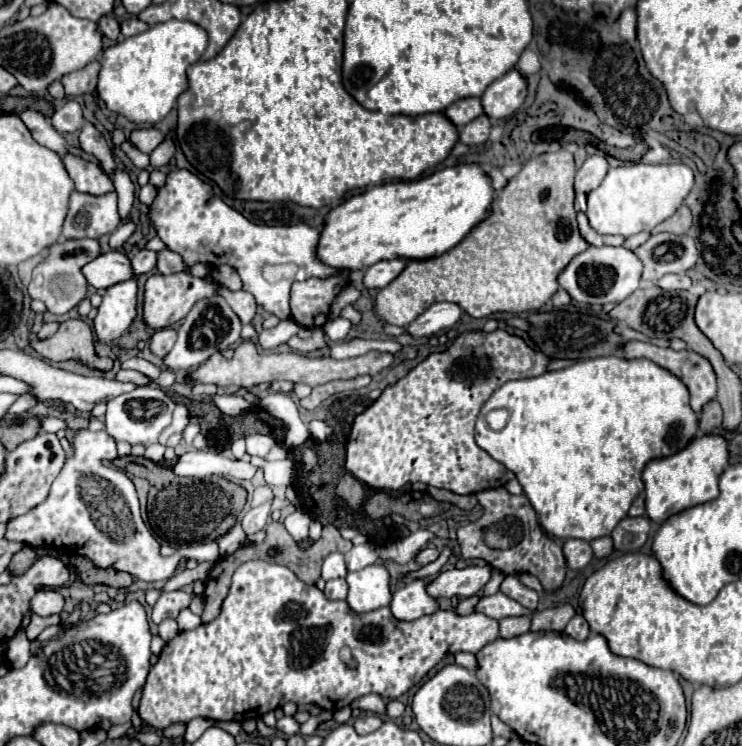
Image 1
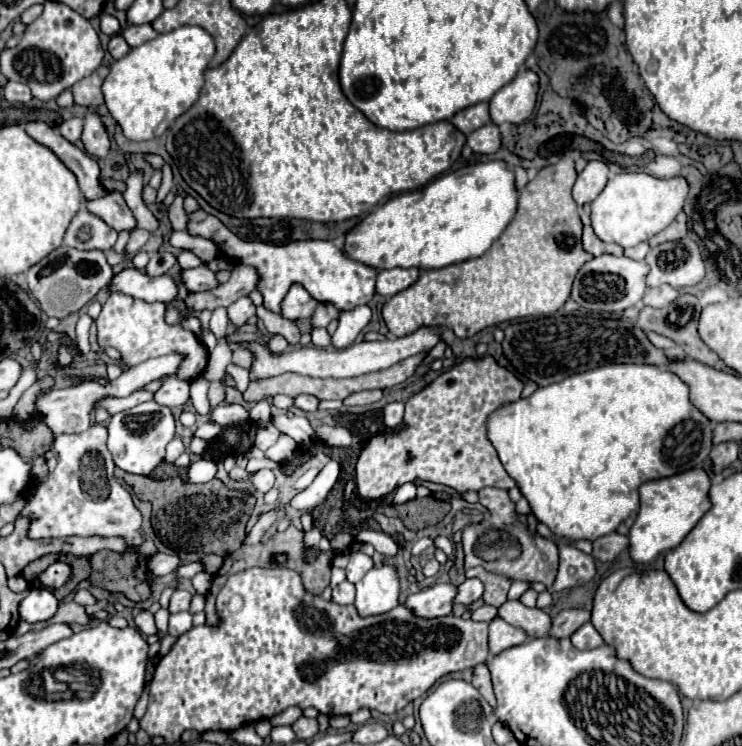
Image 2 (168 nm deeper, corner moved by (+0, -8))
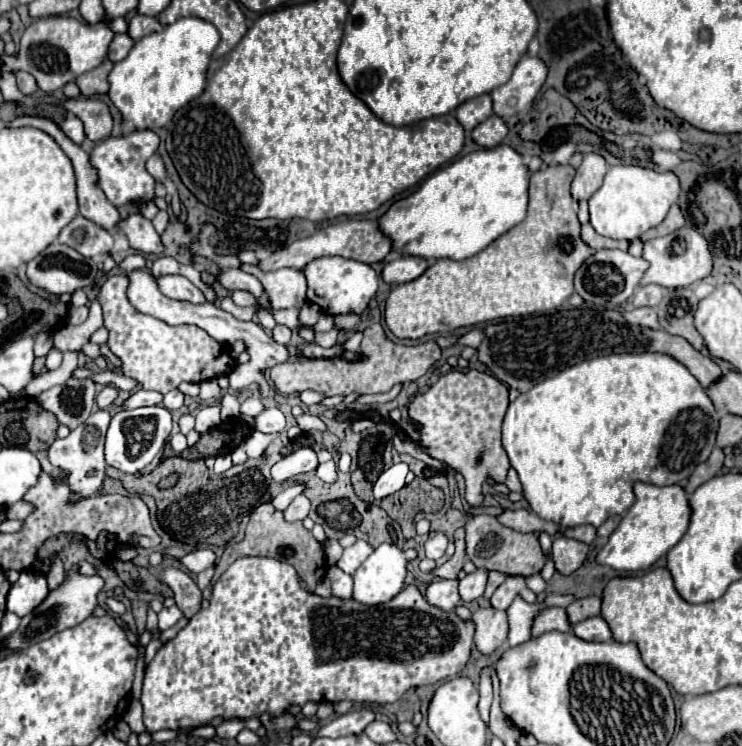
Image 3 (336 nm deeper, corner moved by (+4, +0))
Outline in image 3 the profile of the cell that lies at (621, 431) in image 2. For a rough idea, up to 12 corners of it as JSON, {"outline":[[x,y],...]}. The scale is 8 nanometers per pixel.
{"outline":[[662,353],[582,361],[510,403],[532,511],[600,527],[684,483],[720,421]]}

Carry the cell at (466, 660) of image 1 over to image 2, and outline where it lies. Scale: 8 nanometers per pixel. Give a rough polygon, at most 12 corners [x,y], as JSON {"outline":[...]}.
{"outline":[[486,665],[474,669],[472,685],[496,709],[490,671]]}

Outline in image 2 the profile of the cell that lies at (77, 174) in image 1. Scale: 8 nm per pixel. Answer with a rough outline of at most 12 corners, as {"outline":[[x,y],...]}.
{"outline":[[122,193],[86,201],[116,231],[132,233],[136,219],[126,207]]}

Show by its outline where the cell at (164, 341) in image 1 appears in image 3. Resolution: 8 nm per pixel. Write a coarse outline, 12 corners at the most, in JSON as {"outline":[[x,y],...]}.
{"outline":[[126,275],[98,291],[122,373],[164,395],[232,371],[226,345],[130,303]]}

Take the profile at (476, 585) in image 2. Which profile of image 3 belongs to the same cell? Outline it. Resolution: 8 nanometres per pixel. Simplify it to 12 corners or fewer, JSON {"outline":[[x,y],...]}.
{"outline":[[478,569],[460,579],[462,601],[484,593],[488,571]]}

